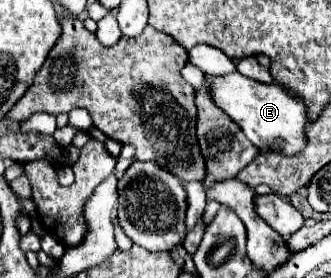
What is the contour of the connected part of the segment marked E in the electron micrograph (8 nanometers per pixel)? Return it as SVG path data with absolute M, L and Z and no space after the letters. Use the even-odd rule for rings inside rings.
M238 71L228 75L212 75L208 77L208 83L210 99L214 101L214 105L220 107L258 149L266 151L268 147L278 147L284 155L302 151L306 143L304 127L310 123L302 99L296 99L276 83L264 85L240 75Z

